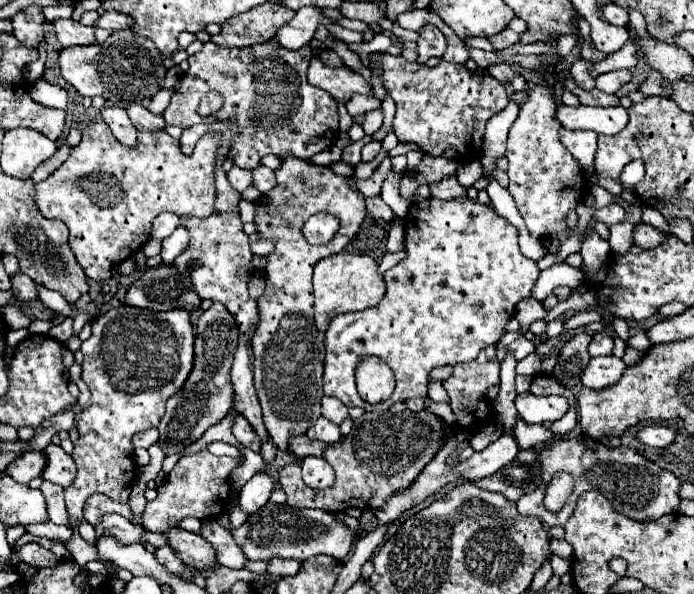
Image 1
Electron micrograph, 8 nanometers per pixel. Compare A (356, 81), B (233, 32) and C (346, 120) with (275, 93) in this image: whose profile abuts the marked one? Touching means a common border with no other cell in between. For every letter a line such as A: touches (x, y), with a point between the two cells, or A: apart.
A: touches (317, 86)
B: touches (238, 47)
C: touches (338, 116)

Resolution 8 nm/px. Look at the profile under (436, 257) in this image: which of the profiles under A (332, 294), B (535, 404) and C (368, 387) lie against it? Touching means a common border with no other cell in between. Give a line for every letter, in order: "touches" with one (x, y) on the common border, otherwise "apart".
A: touches (360, 310)
B: apart
C: touches (355, 379)

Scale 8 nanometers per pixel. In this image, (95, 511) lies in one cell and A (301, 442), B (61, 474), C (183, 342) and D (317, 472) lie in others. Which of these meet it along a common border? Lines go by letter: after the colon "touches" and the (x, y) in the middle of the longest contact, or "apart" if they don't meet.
A: apart
B: apart
C: touches (106, 496)
D: apart

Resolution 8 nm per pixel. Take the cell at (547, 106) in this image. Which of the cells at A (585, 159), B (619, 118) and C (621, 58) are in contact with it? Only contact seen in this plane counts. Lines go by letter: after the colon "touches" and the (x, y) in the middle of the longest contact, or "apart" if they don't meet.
A: touches (570, 152)
B: touches (558, 118)
C: apart

